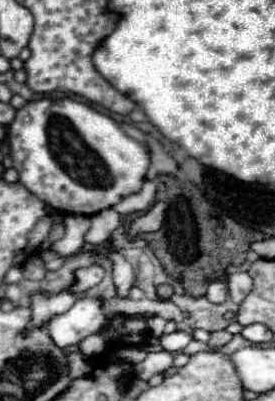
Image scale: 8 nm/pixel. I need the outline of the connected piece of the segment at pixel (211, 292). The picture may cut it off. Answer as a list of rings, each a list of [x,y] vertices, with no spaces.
[[[213,282],[213,284],[209,284],[205,298],[209,302],[213,302],[213,304],[225,302],[225,298],[227,298],[227,284],[225,282]]]

